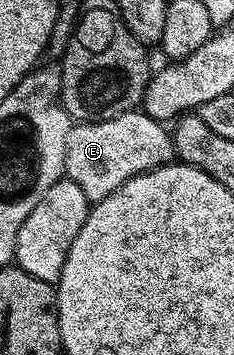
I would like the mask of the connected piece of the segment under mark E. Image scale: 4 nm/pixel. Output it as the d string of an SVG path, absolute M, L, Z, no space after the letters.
M143 110L127 111L101 123L77 122L66 141L64 169L86 193L89 204L95 205L110 197L114 189L126 185L135 175L165 167L176 159L176 146L167 127L161 120L152 119Z

